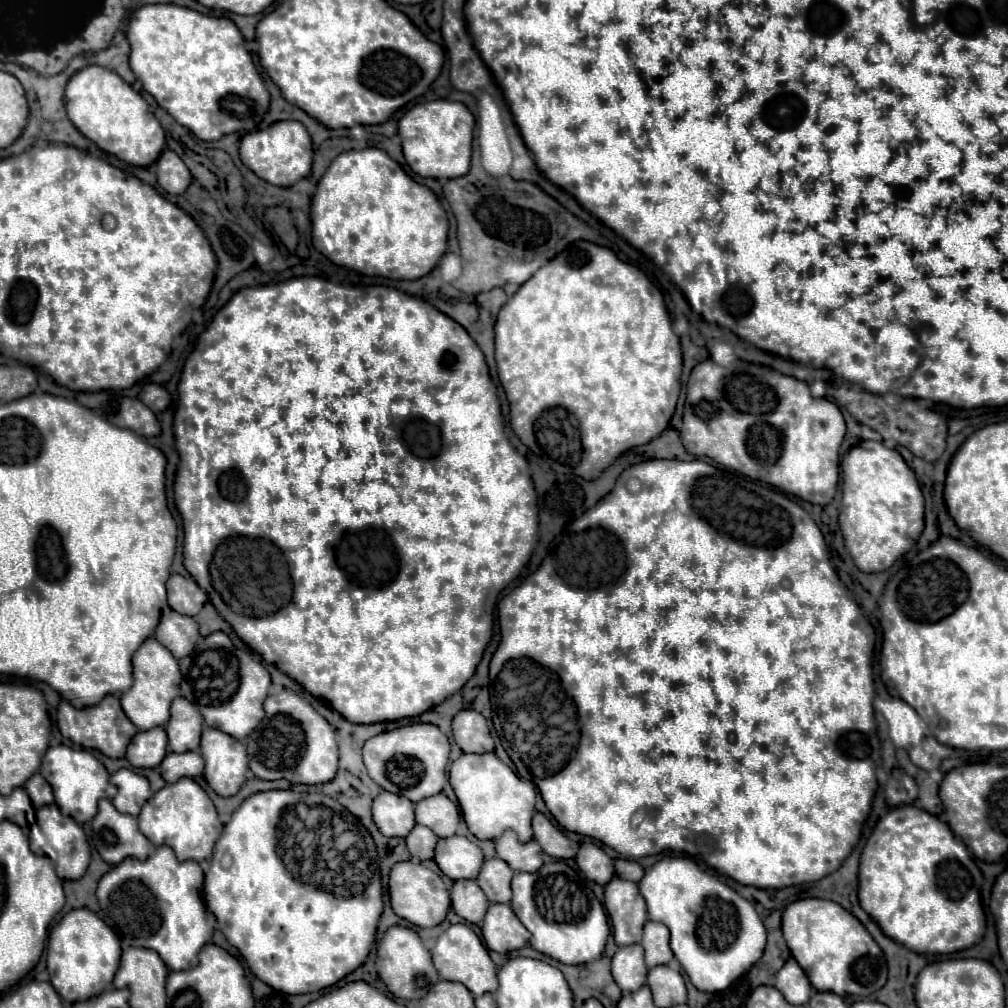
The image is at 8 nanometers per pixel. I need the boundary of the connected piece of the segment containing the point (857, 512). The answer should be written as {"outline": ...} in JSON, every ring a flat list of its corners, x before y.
{"outline":[[876,442,876,450,854,446,850,452,842,458,842,508,840,508,840,530,844,536,844,544,854,560,854,564,862,572,882,572,888,570,896,558,906,554,918,540,918,536,924,530,924,496,918,486,918,480,910,466,904,462,904,458,892,450,886,448,882,442]]}

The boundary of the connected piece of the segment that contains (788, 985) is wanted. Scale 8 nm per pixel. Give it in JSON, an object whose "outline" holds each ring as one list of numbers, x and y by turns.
{"outline":[[788,958,780,968,774,978,774,988,778,988,790,1004,806,1004,812,994,812,986,808,984,804,970,796,964,794,958]]}

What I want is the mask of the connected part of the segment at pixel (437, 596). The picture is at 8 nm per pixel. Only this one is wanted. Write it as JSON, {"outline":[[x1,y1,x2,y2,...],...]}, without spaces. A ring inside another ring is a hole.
{"outline":[[302,276,292,278,280,284,268,284,268,286,254,286,254,288,242,288,238,290,230,302,214,316,212,324,200,334,198,344,194,352,188,356,180,382,178,382,178,396,180,396,180,410,174,414,174,438,176,438,176,450,180,454,180,464,176,472,174,482,174,502,182,516,184,526,183,555,184,566,192,574,192,578,198,582,198,586,210,596,210,602,218,610,218,614,234,628,234,632,254,650,258,652,264,662,274,664,280,672,294,678,302,688,306,688,312,696,326,700,334,710,338,710,346,720,354,724,376,724,376,722,392,722,400,718,412,718,420,716,422,712,438,706,448,696,456,694,476,672,478,662,482,660,484,648,490,642,492,636,492,620,494,620,494,606,498,602,500,592,520,574,520,570,530,560,530,554,538,540,538,508,536,508,536,490,528,472,528,462,514,450,510,440,504,432,504,418,500,412,500,402,496,396,496,386,490,380,488,366,484,362,482,352,474,344,474,340,468,336,468,332,454,322,452,318,444,316,442,312,434,310,424,298,410,296,406,292,386,286,357,286,348,284,332,284,331,281,317,276]]}

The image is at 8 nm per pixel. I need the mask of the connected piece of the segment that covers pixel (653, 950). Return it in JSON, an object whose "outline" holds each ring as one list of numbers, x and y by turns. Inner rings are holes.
{"outline":[[646,922,644,926,644,936,642,936,642,948,644,948,644,960,648,964,648,968,660,966,660,964,668,964,674,954,668,946,670,940,670,932,664,924,660,922]]}

